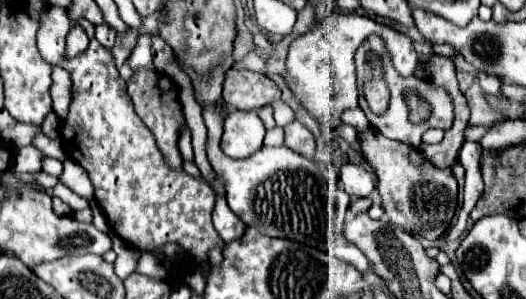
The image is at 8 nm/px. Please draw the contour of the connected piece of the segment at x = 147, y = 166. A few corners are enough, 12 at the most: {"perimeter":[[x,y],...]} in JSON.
{"perimeter":[[94,38],[60,126],[118,238],[180,270],[226,246],[214,190],[168,166]]}

